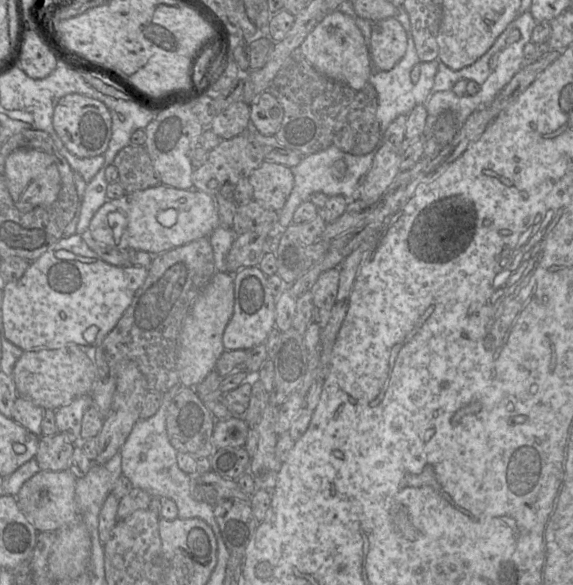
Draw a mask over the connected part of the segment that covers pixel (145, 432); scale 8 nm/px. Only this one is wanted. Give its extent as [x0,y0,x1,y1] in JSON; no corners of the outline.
[120,382,222,537]

